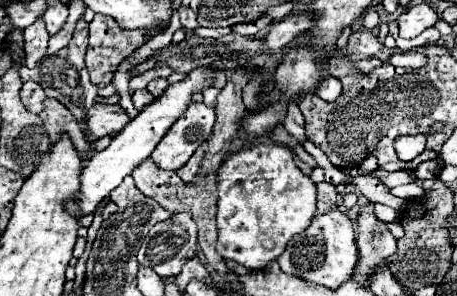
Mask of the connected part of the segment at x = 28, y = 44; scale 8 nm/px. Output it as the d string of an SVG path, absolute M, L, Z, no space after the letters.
M39 17L39 21L35 21L33 25L29 25L23 31L23 37L25 37L25 65L33 67L45 55L49 41L49 33L45 29L43 17Z

